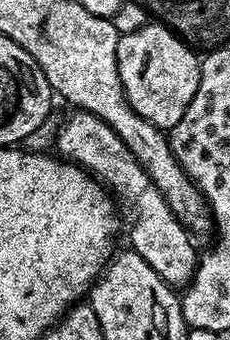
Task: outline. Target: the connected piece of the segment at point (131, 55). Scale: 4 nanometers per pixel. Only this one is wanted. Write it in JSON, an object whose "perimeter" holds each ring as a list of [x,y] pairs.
{"perimeter":[[[147,23],[140,30],[125,33],[118,43],[118,71],[124,94],[130,107],[142,119],[154,123],[159,129],[171,131],[182,119],[194,91],[198,91],[200,57],[193,46],[181,41],[167,25]]]}

